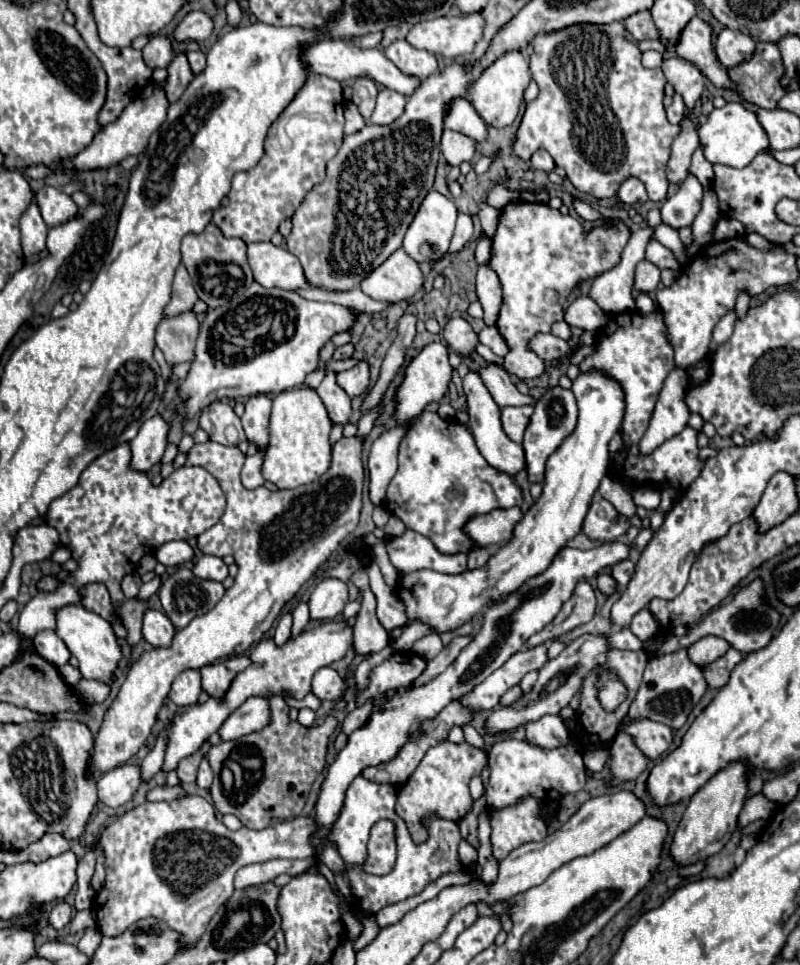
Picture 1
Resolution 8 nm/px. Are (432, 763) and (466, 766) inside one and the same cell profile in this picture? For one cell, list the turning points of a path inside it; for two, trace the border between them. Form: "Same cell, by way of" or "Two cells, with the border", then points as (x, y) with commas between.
Same cell, by way of (449, 768)

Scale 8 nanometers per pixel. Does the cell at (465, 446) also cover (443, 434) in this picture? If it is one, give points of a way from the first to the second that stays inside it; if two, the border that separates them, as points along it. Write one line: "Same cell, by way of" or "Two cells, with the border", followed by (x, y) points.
Same cell, by way of (454, 438)

